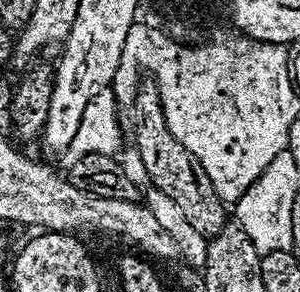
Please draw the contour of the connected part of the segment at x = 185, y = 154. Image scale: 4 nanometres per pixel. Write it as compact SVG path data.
M153 80L139 81L138 89L132 99L134 107L130 110L130 130L134 133L134 146L138 149L138 158L150 177L149 185L164 192L184 212L184 220L200 232L204 239L212 239L228 225L226 218L227 203L216 192L208 172L194 159L192 152L172 136L168 120L162 111L162 101L158 96L158 83Z

